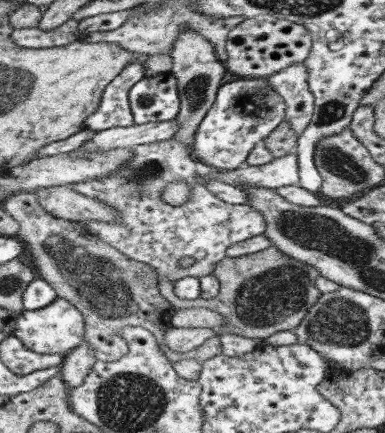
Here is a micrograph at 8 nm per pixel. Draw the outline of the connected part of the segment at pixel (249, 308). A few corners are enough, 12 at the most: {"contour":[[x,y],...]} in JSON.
{"contour":[[271,245],[214,264],[212,299],[173,308],[209,308],[216,334],[266,339],[293,331],[322,295],[320,272]]}

